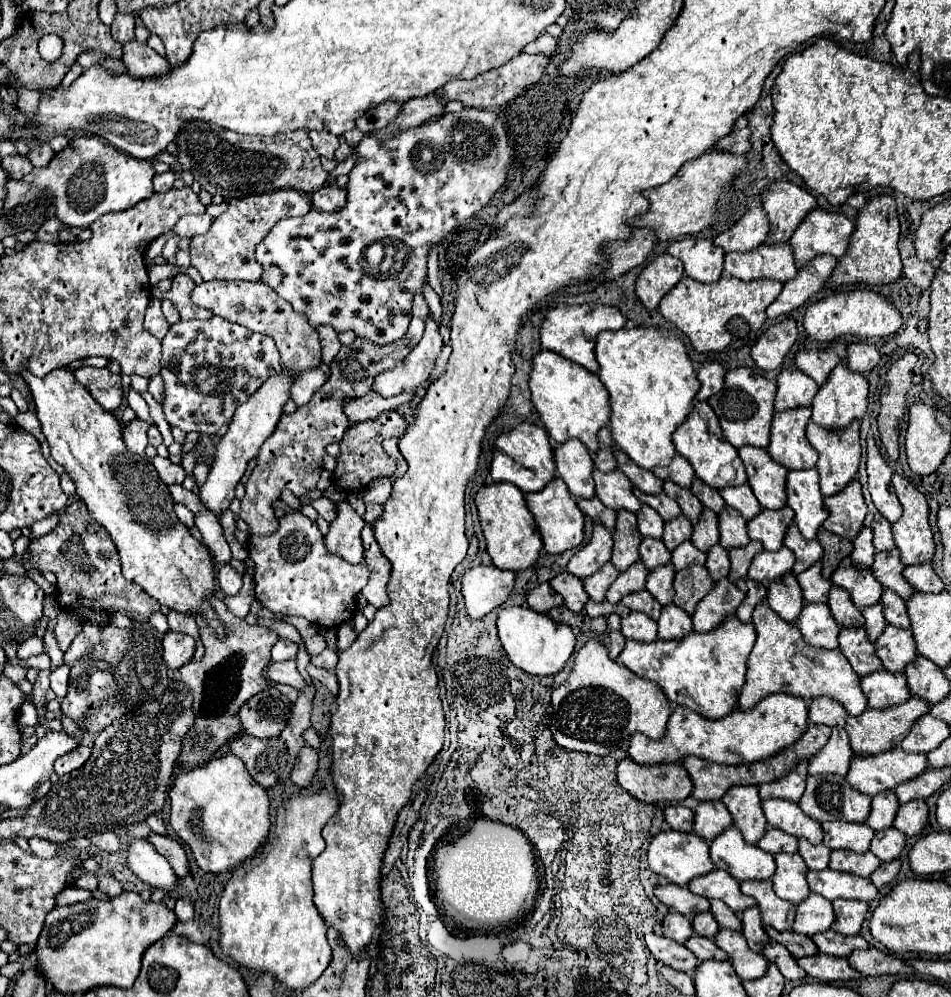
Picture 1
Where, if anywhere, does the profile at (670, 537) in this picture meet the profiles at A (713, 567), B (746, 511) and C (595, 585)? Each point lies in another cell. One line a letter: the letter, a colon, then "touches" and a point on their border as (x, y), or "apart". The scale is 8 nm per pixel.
A: apart
B: apart
C: apart

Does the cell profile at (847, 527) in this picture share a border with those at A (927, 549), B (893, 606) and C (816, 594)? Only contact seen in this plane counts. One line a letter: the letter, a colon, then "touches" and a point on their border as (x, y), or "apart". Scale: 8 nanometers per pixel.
A: apart
B: apart
C: apart

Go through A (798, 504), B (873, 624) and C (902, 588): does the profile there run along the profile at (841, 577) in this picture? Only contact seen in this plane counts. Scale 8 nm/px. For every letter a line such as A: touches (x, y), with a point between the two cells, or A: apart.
A: apart
B: touches (870, 604)
C: touches (877, 578)

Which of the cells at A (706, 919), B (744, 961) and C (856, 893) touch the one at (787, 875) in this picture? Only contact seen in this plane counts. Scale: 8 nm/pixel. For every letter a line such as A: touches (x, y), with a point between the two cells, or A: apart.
A: apart
B: apart
C: touches (807, 881)

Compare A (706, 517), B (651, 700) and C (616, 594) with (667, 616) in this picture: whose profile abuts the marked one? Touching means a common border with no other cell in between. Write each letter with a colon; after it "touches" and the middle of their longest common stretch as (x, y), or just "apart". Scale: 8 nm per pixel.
A: apart
B: apart
C: apart

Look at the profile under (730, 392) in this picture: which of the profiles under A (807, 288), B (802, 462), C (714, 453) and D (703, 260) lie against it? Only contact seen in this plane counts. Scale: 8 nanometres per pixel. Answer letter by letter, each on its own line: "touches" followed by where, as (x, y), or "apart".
A: apart
B: touches (770, 429)
C: touches (720, 425)
D: apart

